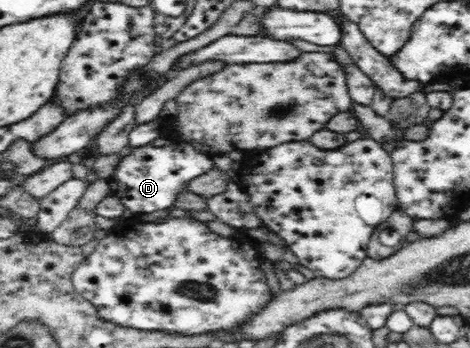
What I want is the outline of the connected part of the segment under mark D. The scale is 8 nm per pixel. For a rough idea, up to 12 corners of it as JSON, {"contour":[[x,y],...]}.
{"contour":[[190,143],[134,147],[107,178],[132,212],[169,209],[215,167]]}

